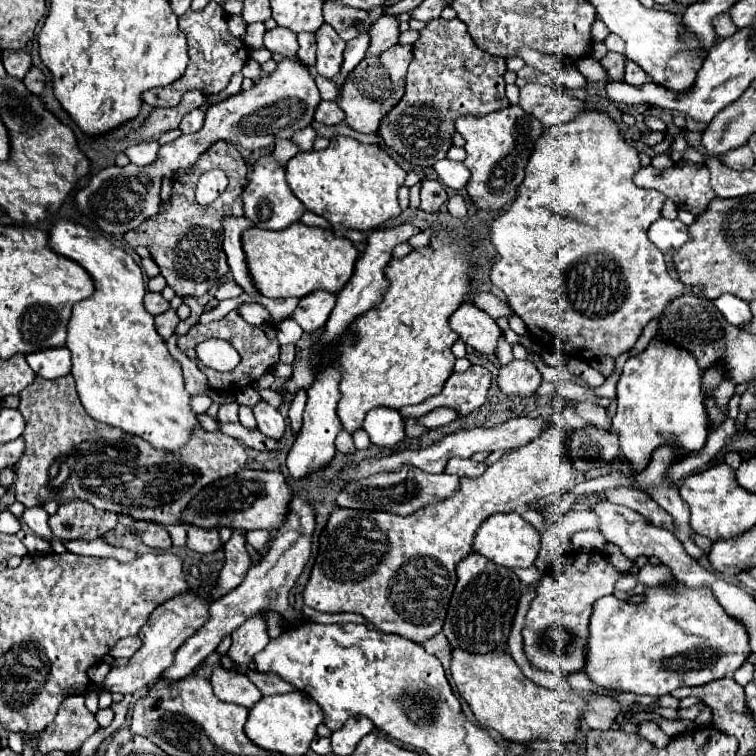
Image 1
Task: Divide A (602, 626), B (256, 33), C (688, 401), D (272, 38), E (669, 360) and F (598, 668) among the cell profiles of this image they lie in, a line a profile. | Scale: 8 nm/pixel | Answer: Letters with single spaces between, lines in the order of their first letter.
A F
B
C E
D

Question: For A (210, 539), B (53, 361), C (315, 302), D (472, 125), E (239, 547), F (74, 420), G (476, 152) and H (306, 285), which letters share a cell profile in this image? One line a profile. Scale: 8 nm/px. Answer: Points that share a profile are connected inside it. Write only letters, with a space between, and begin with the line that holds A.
A
B
C
D G
E
F
H

